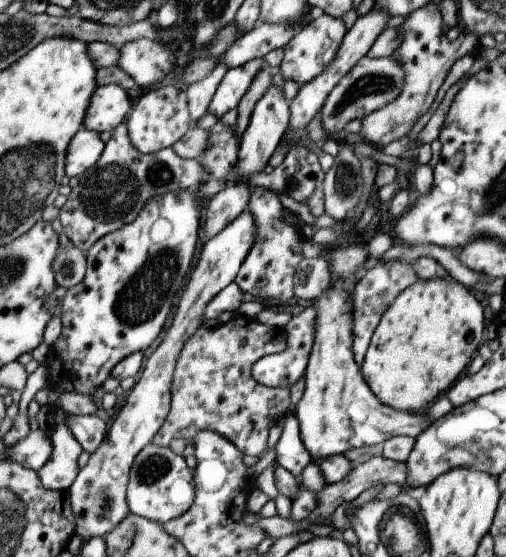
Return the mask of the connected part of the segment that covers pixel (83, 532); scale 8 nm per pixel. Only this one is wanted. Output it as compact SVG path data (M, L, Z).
M246 209L202 246L198 261L190 271L178 299L172 321L165 329L164 338L148 355L140 379L134 382L112 425L108 424L102 443L89 455L83 468L78 469L74 481L66 489L75 521L73 533L82 541L94 536L104 536L129 512L125 500L129 469L136 454L156 435L169 412L170 384L178 354L185 341L201 327L206 304L230 282L234 282L238 268L254 243L254 234L253 217Z

